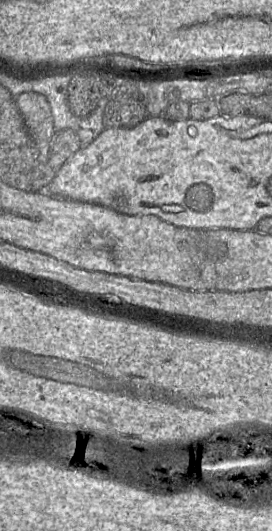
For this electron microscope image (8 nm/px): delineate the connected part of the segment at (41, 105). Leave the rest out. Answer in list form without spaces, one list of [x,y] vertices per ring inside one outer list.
[[[25,92],[18,96],[16,105],[33,142],[47,143],[55,131],[46,97],[35,92]]]

